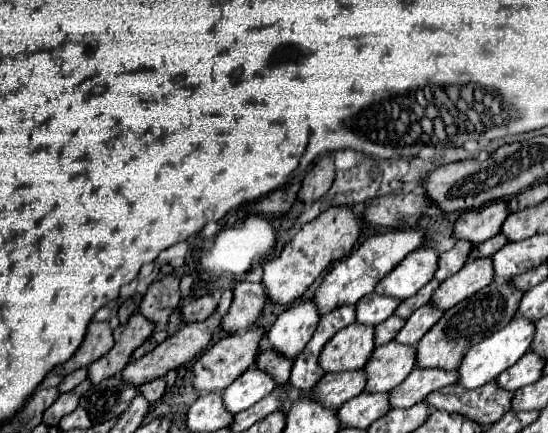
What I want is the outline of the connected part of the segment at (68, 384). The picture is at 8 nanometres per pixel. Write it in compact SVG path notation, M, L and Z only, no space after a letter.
M79 368L79 370L71 372L71 374L67 374L67 376L63 378L61 386L59 386L59 392L69 392L69 390L73 390L73 388L79 386L85 378L87 378L87 368Z

